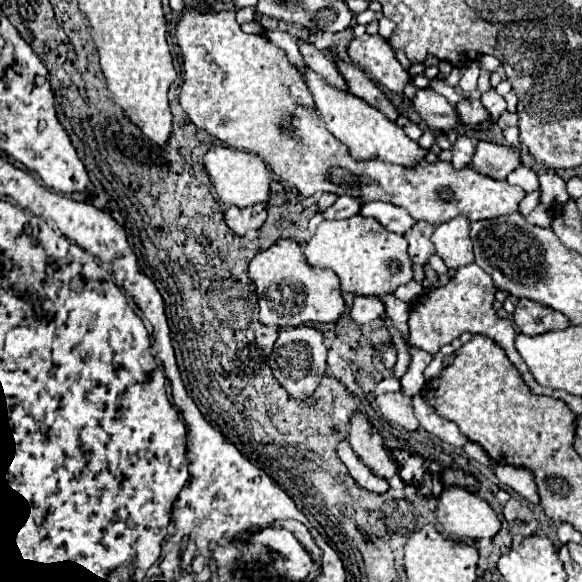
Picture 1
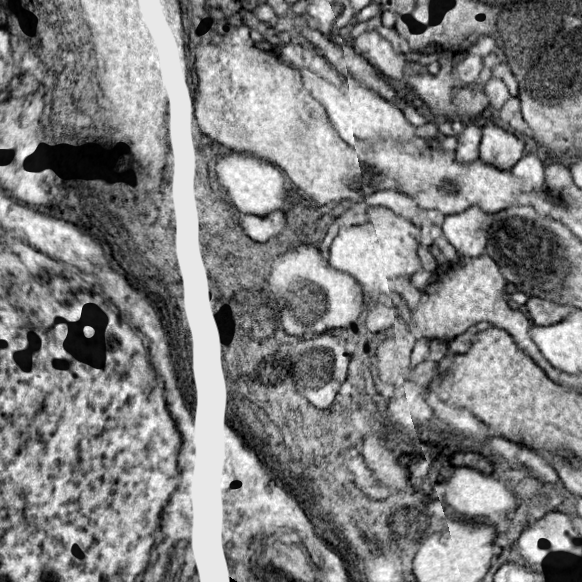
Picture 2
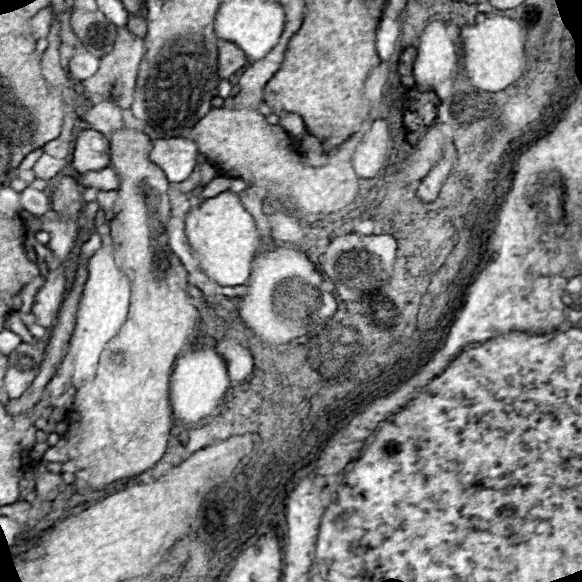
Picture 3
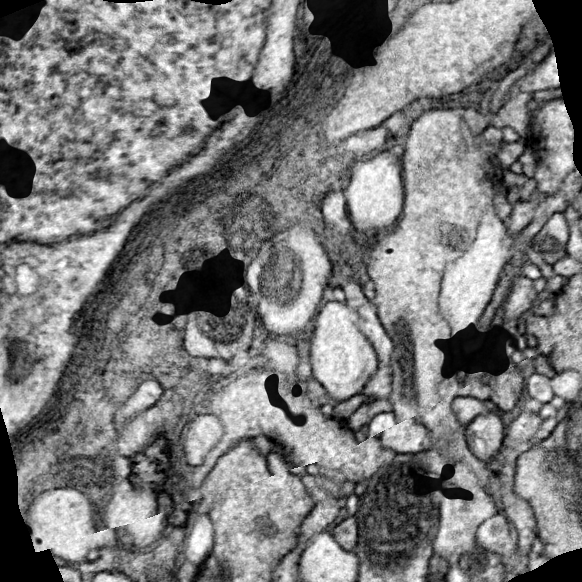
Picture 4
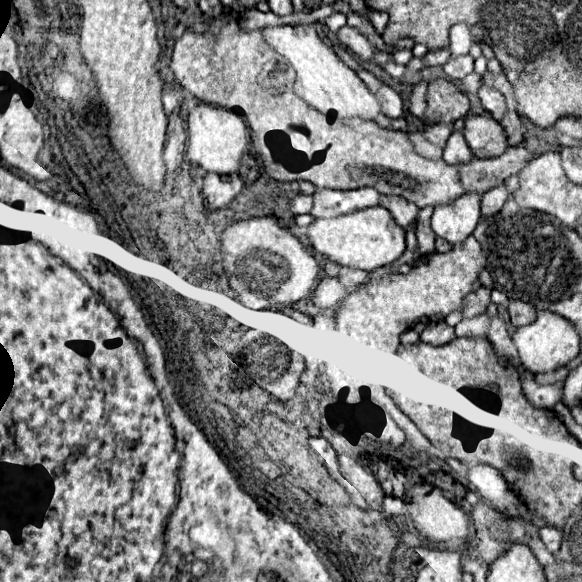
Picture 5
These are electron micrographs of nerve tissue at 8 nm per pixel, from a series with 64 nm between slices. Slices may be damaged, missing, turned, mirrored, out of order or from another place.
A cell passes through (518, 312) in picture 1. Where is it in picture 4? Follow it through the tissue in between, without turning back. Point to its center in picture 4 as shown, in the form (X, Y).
(345, 534)

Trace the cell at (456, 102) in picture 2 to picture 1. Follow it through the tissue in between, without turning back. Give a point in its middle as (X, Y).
(472, 113)

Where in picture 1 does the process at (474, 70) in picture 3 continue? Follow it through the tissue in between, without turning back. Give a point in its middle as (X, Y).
(444, 570)

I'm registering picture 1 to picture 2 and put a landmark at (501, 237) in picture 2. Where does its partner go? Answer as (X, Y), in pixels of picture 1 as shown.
(490, 244)

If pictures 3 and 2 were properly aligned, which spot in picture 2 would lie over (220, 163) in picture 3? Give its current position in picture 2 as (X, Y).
(448, 270)

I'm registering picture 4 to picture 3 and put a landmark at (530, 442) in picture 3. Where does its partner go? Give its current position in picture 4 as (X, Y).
(43, 123)

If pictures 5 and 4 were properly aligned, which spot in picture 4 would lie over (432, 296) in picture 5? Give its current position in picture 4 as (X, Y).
(311, 447)

